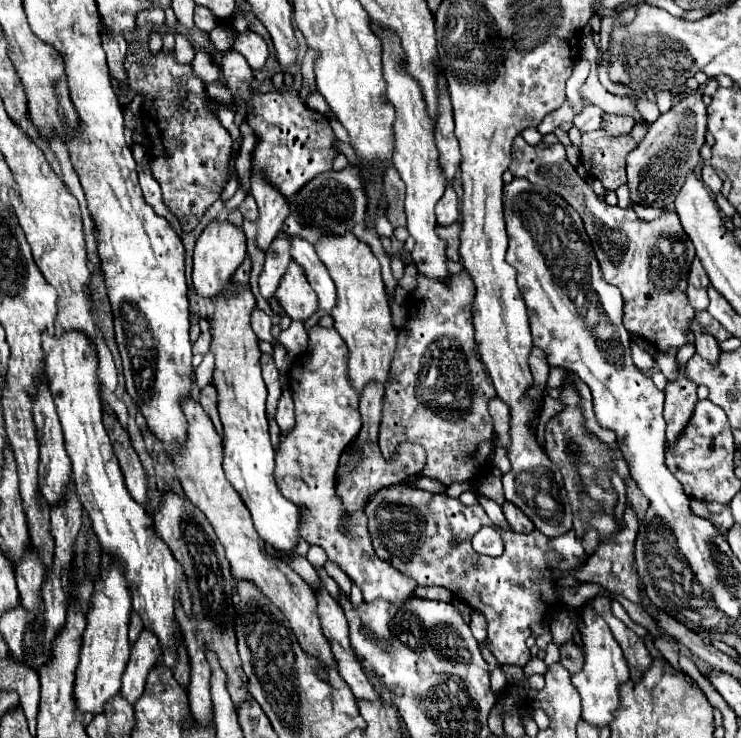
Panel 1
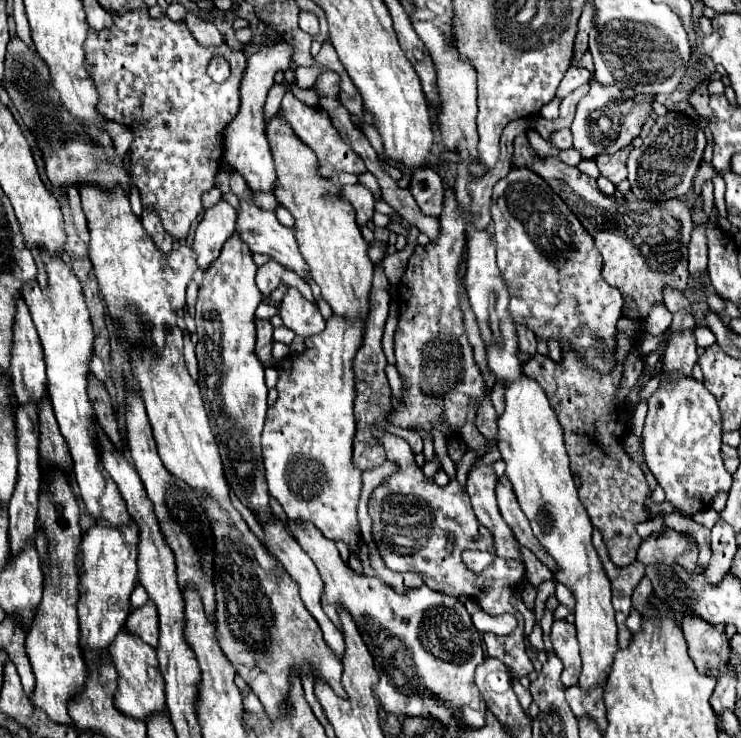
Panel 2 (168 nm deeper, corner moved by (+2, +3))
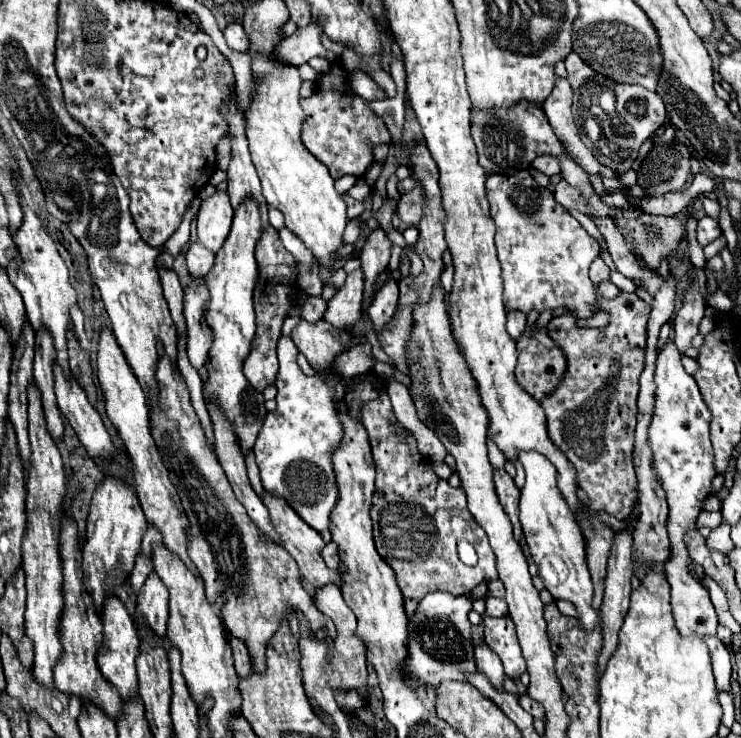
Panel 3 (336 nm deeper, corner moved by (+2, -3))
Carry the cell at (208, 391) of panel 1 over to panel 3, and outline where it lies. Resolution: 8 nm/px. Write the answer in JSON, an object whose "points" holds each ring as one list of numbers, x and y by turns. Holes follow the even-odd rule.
{"points":[[159,271,161,273,161,285,165,291,165,299,169,303,171,317,175,321,175,327,185,335,185,321,183,321,183,289,179,283,179,277,175,271]]}

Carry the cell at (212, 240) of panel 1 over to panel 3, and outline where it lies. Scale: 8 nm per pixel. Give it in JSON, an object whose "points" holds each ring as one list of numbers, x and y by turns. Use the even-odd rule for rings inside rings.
{"points":[[215,191,211,197,203,199,197,215,199,243,203,243,211,251,217,251,229,235,231,219,233,209,227,191]]}

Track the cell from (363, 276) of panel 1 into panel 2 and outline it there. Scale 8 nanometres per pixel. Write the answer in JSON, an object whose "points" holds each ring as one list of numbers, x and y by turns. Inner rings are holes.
{"points":[[275,115,265,131,279,173,279,201,295,217,299,249,311,267,313,281,321,287,323,299,329,303,335,315,345,317,351,323,361,321,365,329,365,321,371,311,369,295,373,281,373,263,367,255,369,245,363,239,359,225,355,223,355,211,351,211,347,203,339,203,339,199,327,199,327,195,335,195,339,187,315,173,315,153,295,133,291,133,281,115]]}

